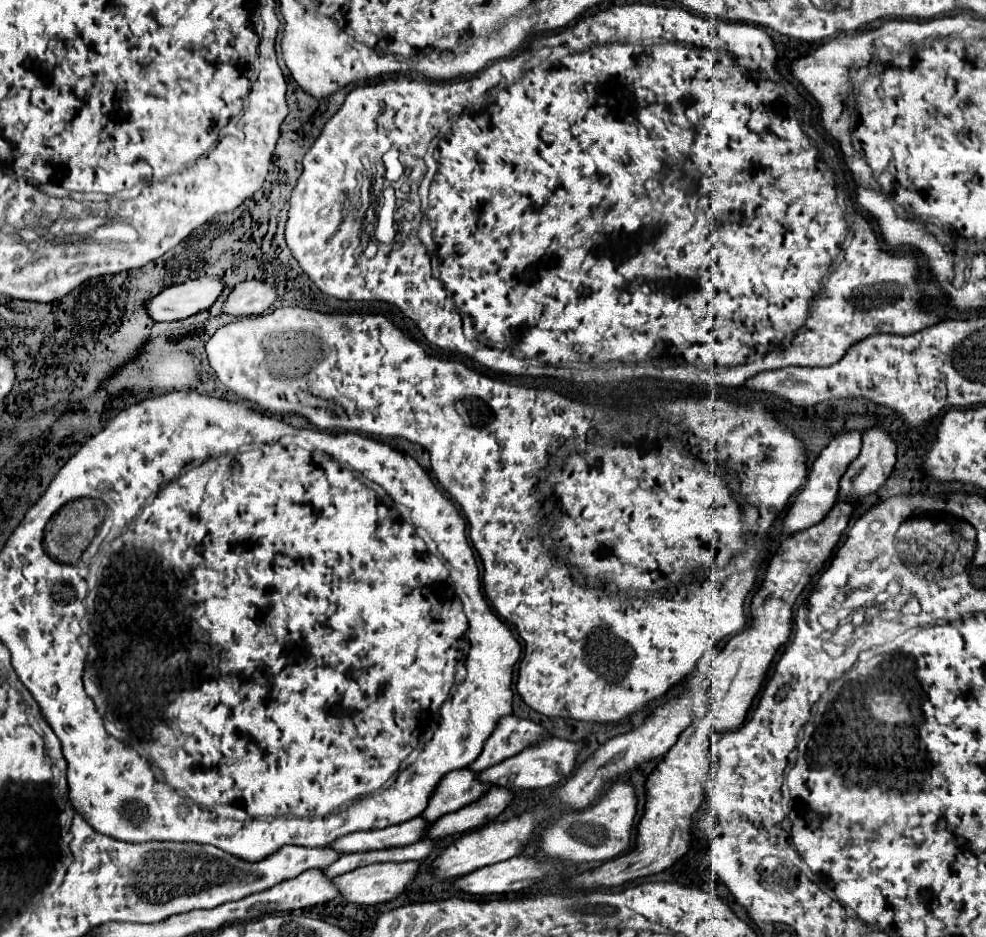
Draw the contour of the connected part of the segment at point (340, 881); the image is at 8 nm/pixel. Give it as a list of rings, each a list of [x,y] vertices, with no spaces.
[[[371,863],[335,877],[341,895],[359,905],[377,905],[399,897],[419,875],[421,863]]]

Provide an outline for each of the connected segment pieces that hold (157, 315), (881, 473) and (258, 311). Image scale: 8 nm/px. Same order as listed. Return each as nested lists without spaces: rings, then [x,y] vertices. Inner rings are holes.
[[[199,277],[163,289],[147,301],[147,313],[155,321],[179,321],[199,311],[207,311],[223,293],[221,277]]]
[[[881,425],[869,427],[863,433],[863,447],[859,457],[847,467],[845,475],[841,477],[839,493],[843,493],[843,497],[859,499],[875,493],[891,475],[895,453],[897,447],[891,439],[891,433]]]
[[[243,281],[239,283],[229,299],[225,301],[223,313],[237,315],[237,317],[251,317],[263,315],[271,305],[279,299],[277,287],[263,283],[263,281]]]

